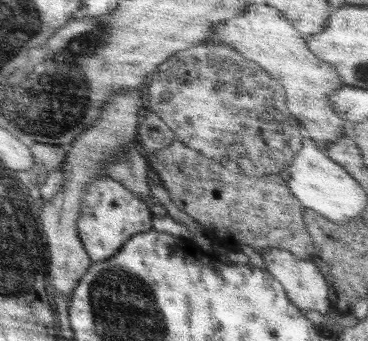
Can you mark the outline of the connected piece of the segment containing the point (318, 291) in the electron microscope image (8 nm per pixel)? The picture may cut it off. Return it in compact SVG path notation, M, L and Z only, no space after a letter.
M265 248L261 250L261 257L265 269L283 285L289 302L295 304L299 310L317 310L322 313L330 311L329 286L323 274L317 269L317 261L296 258L291 252L281 248Z

